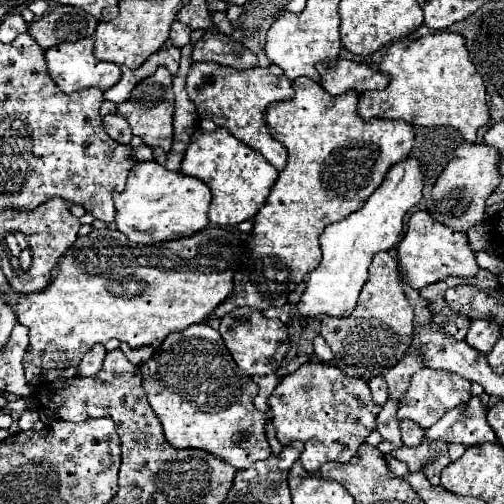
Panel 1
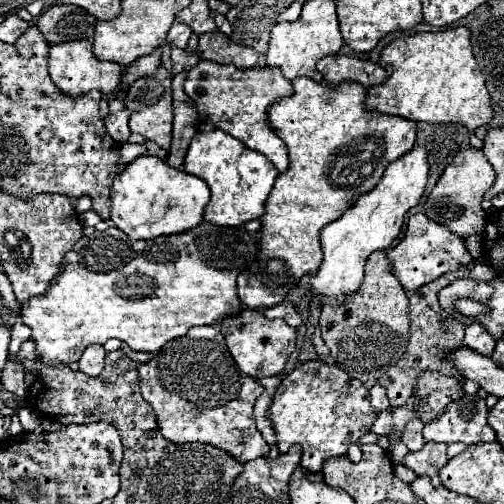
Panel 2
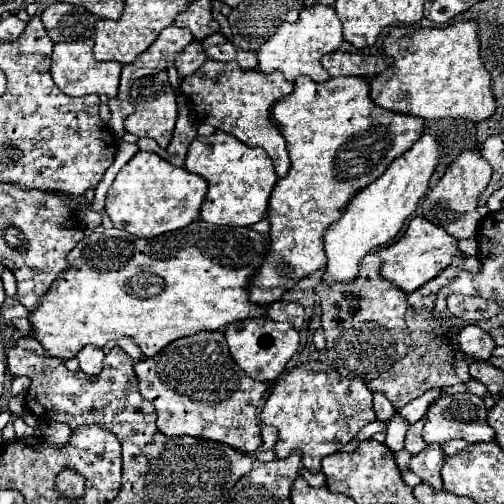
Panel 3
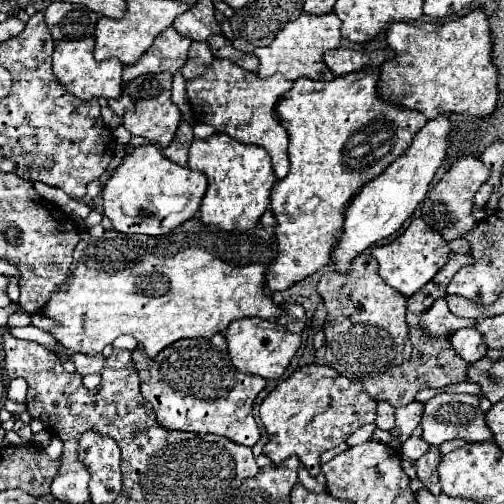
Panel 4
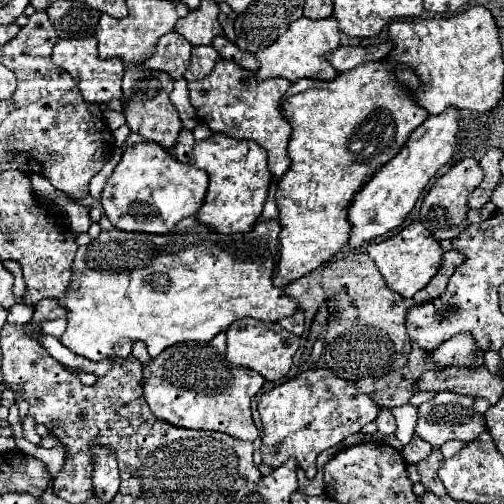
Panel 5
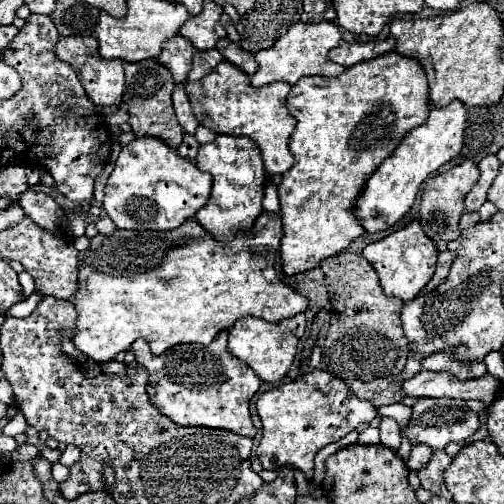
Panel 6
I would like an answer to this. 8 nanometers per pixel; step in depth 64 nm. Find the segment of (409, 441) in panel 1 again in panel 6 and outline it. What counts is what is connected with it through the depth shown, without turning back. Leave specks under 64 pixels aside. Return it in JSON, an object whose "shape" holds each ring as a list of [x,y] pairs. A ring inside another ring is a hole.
{"shape":[[[414,444],[408,458],[406,458],[406,466],[408,470],[420,470],[420,466],[424,466],[432,456],[432,448],[426,444]]]}

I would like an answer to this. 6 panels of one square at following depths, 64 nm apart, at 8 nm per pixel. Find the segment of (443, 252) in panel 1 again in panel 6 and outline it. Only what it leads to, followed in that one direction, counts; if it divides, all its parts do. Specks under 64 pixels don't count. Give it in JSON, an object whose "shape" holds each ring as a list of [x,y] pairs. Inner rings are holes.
{"shape":[[[414,220],[408,226],[404,226],[402,230],[372,242],[364,248],[364,258],[372,262],[372,266],[376,268],[378,276],[380,276],[380,284],[384,288],[384,292],[388,296],[396,296],[404,302],[412,300],[432,278],[434,268],[436,268],[436,258],[438,258],[438,248],[436,244],[424,234],[422,226]]]}

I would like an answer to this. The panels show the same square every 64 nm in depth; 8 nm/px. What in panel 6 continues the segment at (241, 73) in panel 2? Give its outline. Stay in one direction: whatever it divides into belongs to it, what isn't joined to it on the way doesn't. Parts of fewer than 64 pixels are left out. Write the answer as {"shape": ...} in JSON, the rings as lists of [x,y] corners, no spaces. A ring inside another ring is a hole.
{"shape":[[[222,60],[216,70],[204,76],[198,82],[186,82],[186,92],[192,104],[192,110],[198,122],[210,128],[216,134],[230,136],[248,136],[252,138],[264,158],[264,168],[268,174],[284,174],[292,168],[294,156],[288,150],[288,140],[294,130],[296,120],[290,116],[286,108],[286,96],[290,92],[290,84],[284,80],[270,82],[266,86],[254,88],[250,86],[250,76],[242,72],[228,60]]]}

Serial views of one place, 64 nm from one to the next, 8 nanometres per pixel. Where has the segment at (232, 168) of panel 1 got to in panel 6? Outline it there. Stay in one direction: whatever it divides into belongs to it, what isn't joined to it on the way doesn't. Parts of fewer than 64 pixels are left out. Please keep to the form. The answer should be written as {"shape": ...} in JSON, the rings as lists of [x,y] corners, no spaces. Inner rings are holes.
{"shape":[[[218,134],[212,142],[200,144],[196,166],[212,174],[212,192],[206,206],[196,212],[196,220],[218,240],[232,240],[234,232],[250,226],[262,214],[262,198],[266,184],[266,170],[262,164],[260,148],[250,138],[236,138]]]}

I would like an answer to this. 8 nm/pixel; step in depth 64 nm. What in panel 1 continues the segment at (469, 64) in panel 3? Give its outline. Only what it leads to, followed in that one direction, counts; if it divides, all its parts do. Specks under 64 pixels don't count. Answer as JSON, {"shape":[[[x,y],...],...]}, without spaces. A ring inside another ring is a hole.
{"shape":[[[442,32],[442,34],[422,36],[418,40],[400,40],[388,48],[388,52],[380,64],[380,72],[390,76],[390,84],[384,90],[360,94],[358,116],[366,122],[372,118],[388,118],[388,120],[404,120],[412,126],[422,126],[422,128],[450,126],[450,128],[458,130],[466,142],[476,142],[478,128],[486,126],[490,122],[484,82],[482,82],[480,74],[476,72],[472,60],[468,58],[464,38],[460,34]]]}

